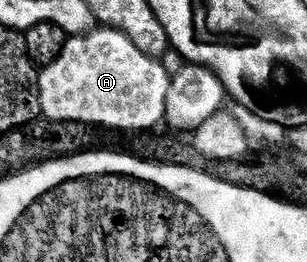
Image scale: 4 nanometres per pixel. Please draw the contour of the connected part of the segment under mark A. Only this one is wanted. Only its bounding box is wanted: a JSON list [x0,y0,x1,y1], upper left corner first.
[39,28,170,129]

